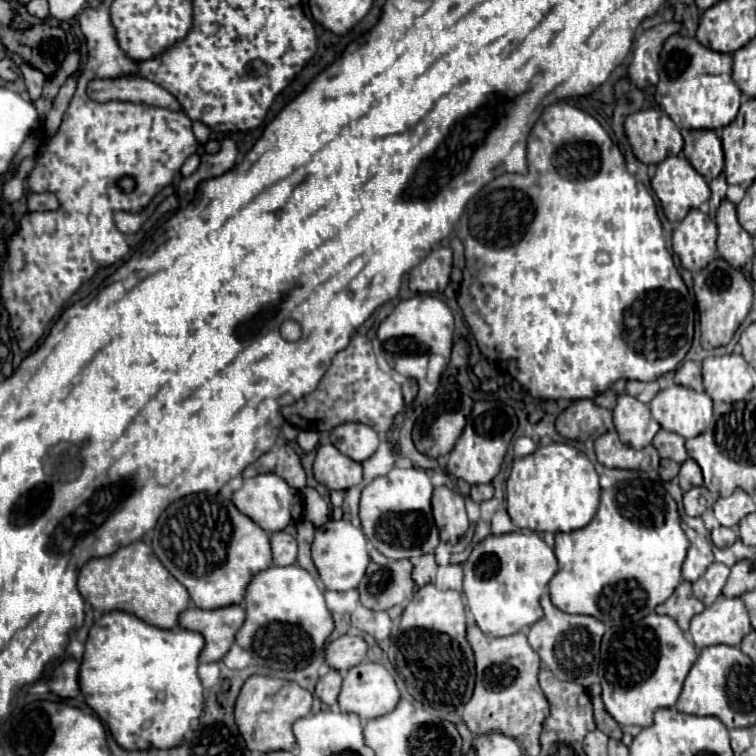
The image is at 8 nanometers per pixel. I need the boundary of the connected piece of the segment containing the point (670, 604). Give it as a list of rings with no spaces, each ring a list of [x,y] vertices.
[[[683,580],[683,582],[675,588],[675,592],[673,592],[663,604],[659,604],[659,606],[655,608],[655,612],[657,612],[657,614],[667,614],[667,616],[671,616],[671,618],[679,624],[679,628],[681,628],[683,632],[687,632],[691,618],[693,618],[695,614],[699,614],[703,608],[705,608],[703,602],[697,600],[697,598],[693,596],[693,592],[691,592],[691,582],[685,582],[685,580]]]

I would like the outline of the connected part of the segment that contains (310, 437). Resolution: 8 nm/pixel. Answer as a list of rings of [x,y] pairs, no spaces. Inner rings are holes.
[[[301,430],[299,436],[297,436],[297,444],[299,444],[305,452],[313,450],[313,448],[317,446],[317,442],[319,442],[319,434],[317,434],[315,430]]]

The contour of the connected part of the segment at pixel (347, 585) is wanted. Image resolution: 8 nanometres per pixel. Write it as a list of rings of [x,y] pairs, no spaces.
[[[329,520],[315,528],[315,538],[311,544],[311,558],[319,572],[319,580],[325,590],[353,590],[359,586],[369,564],[367,540],[359,528],[347,520]]]

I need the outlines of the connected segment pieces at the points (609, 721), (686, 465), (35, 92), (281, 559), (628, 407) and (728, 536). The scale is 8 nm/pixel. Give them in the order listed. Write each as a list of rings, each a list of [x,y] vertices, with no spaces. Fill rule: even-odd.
[[[593,696],[591,702],[593,702],[593,710],[595,710],[595,724],[597,724],[597,728],[599,728],[603,734],[619,740],[619,738],[621,738],[621,728],[619,728],[619,724],[605,712],[603,702],[601,702],[601,696]]]
[[[687,458],[687,460],[681,464],[679,480],[681,480],[683,492],[691,490],[693,486],[703,486],[703,476],[701,476],[701,472],[699,472],[699,464],[695,464],[695,460]]]
[[[21,62],[19,64],[19,70],[25,76],[25,84],[27,84],[27,90],[29,90],[31,98],[37,100],[41,96],[41,88],[43,88],[43,82],[45,82],[47,76],[41,70],[37,70],[35,66],[27,64],[27,62]]]
[[[273,532],[271,534],[271,550],[273,550],[273,564],[289,566],[297,560],[297,542],[289,532]]]
[[[621,394],[617,398],[617,406],[613,410],[613,422],[623,444],[635,450],[649,446],[653,436],[661,430],[661,426],[653,420],[649,412],[649,406],[635,400],[629,394]]]
[[[719,526],[719,528],[713,528],[713,544],[715,546],[719,546],[719,548],[727,548],[727,546],[731,546],[733,542],[735,542],[735,532],[731,530],[731,528],[723,528],[723,526]]]

